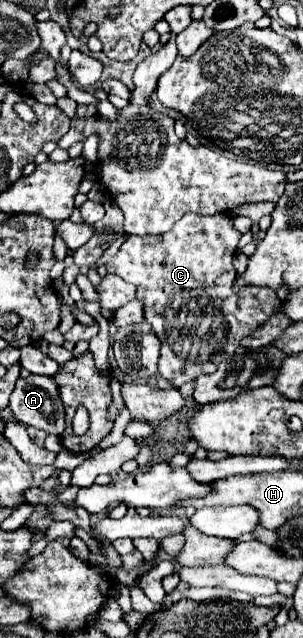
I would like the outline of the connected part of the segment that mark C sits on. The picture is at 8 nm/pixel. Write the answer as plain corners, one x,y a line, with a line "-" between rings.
187,213
163,235
129,235
119,253
107,263
109,273
137,287
137,299
145,305
145,319
161,341
159,375
169,379
173,387
213,373
221,361
235,353
241,339
259,329
281,305
273,289
249,285
233,291
237,273
231,259
239,239
241,233
233,227
231,215
203,217

